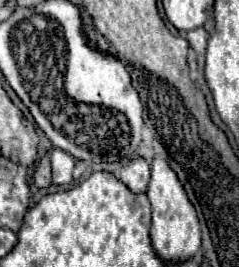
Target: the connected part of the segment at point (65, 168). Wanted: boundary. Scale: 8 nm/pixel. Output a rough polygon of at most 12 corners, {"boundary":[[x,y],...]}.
{"boundary":[[54,149],[52,159],[52,183],[72,183],[74,159]]}

